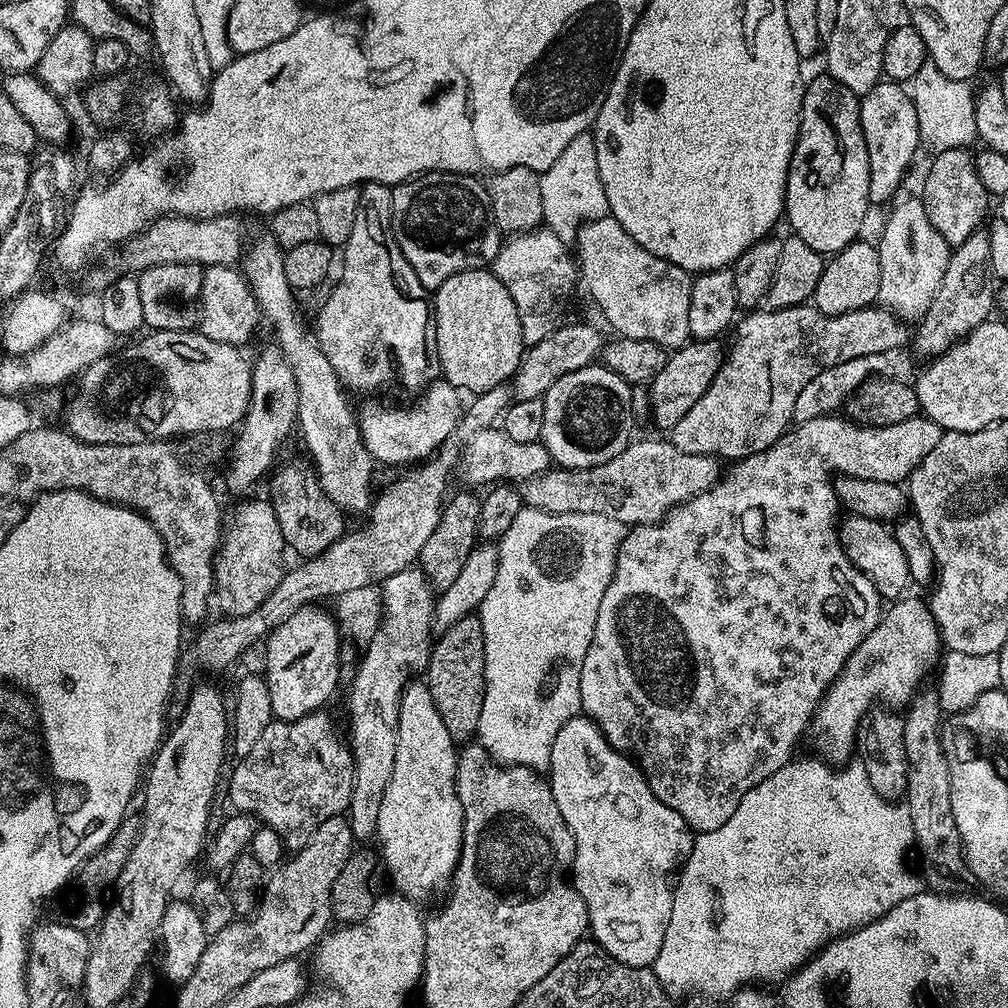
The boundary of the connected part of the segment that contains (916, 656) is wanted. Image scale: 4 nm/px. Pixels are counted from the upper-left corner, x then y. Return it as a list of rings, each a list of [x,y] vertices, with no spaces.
[[[900,598],[891,606],[892,609],[885,611],[881,615],[880,621],[874,626],[874,630],[868,635],[858,646],[858,650],[854,650],[854,654],[850,654],[850,658],[842,666],[842,670],[836,675],[836,680],[828,687],[828,691],[824,693],[824,697],[820,700],[820,704],[816,708],[815,714],[812,716],[810,725],[810,737],[812,736],[812,744],[817,748],[819,755],[825,761],[831,762],[833,765],[840,766],[845,762],[851,761],[852,747],[857,747],[858,734],[862,725],[865,723],[866,717],[872,712],[877,705],[896,706],[894,704],[907,705],[917,692],[921,691],[924,679],[928,675],[933,675],[934,669],[942,660],[942,641],[940,639],[940,631],[934,622],[932,612],[928,609],[927,603],[921,600],[906,600]]]

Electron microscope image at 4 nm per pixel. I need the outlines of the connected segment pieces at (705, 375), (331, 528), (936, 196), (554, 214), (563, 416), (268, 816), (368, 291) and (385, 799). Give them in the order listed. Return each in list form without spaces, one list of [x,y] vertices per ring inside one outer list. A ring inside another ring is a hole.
[[[719,339],[692,340],[669,355],[666,366],[658,370],[650,385],[650,420],[658,427],[670,430],[678,426],[678,422],[686,418],[686,413],[692,409],[694,402],[698,402],[702,394],[706,394],[706,390],[724,364],[726,348],[720,343]]]
[[[288,464],[281,470],[280,476],[273,475],[270,495],[274,514],[278,514],[278,526],[282,526],[284,543],[291,551],[293,548],[300,558],[322,554],[346,532],[346,514],[320,489],[315,471],[305,464]]]
[[[951,148],[937,152],[931,157],[932,165],[928,168],[928,177],[924,180],[924,209],[930,218],[930,224],[949,246],[957,246],[978,231],[984,219],[987,221],[990,197],[978,170],[973,153],[968,148]]]
[[[591,131],[578,134],[562,150],[562,162],[566,166],[566,188],[562,188],[562,194],[548,188],[548,184],[540,184],[542,190],[542,210],[544,211],[544,224],[558,238],[566,242],[575,241],[578,230],[589,220],[597,220],[609,215],[606,202],[606,190],[602,190],[602,178],[598,174],[598,150],[596,149],[596,137]]]
[[[589,366],[566,374],[542,397],[546,406],[540,440],[561,469],[596,467],[622,454],[633,439],[632,388],[609,368]]]
[[[321,710],[312,712],[308,716],[303,716],[297,720],[278,720],[273,719],[273,722],[268,729],[262,734],[262,738],[258,738],[258,743],[254,745],[254,750],[250,750],[250,754],[246,754],[240,761],[240,765],[232,772],[232,777],[227,777],[226,788],[228,784],[228,796],[232,799],[232,804],[237,813],[247,814],[255,818],[261,825],[270,827],[279,834],[284,843],[285,849],[299,850],[305,848],[310,842],[310,838],[318,830],[318,826],[322,826],[322,822],[326,822],[326,818],[334,818],[338,815],[337,810],[344,810],[349,807],[351,802],[352,784],[355,782],[355,766],[352,761],[352,749],[336,733],[336,724],[327,716],[327,711]],[[304,804],[325,804],[328,808],[304,808]]]
[[[387,184],[363,185],[360,188],[358,218],[354,218],[354,230],[342,246],[344,265],[340,268],[340,281],[325,298],[316,316],[316,328],[314,324],[314,335],[320,341],[320,348],[330,361],[330,366],[334,366],[334,374],[338,374],[340,383],[352,394],[376,394],[379,388],[388,388],[391,384],[401,384],[419,393],[441,375],[439,363],[434,362],[434,352],[430,347],[430,300],[424,297],[427,296],[425,289],[416,286],[418,274],[414,274],[410,262],[406,262],[394,238],[393,218],[392,188]]]
[[[407,683],[398,708],[398,746],[394,770],[382,794],[375,835],[380,838],[380,848],[384,851],[382,864],[388,867],[388,876],[396,887],[393,889],[413,902],[432,900],[440,891],[443,893],[451,885],[456,863],[460,860],[464,815],[462,802],[458,802],[456,793],[457,759],[457,741],[453,740],[450,730],[446,730],[442,714],[438,714],[438,706],[434,706],[434,698],[427,683]]]

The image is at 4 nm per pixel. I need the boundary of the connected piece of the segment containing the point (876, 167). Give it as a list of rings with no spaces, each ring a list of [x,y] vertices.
[[[881,82],[860,96],[860,121],[870,158],[869,205],[884,204],[900,188],[916,151],[922,148],[918,114],[909,89],[900,82]]]

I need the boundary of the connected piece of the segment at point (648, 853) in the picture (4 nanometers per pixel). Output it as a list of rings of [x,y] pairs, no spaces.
[[[583,714],[570,718],[566,726],[558,730],[546,776],[552,786],[554,802],[558,802],[558,811],[566,818],[570,834],[574,834],[576,853],[570,879],[582,902],[586,902],[591,939],[626,966],[649,967],[654,958],[658,958],[662,938],[666,938],[666,926],[670,926],[673,885],[670,880],[668,884],[668,872],[675,873],[690,854],[694,839],[692,829],[682,814],[670,810],[670,806],[650,790],[635,760],[614,750],[598,725]]]

